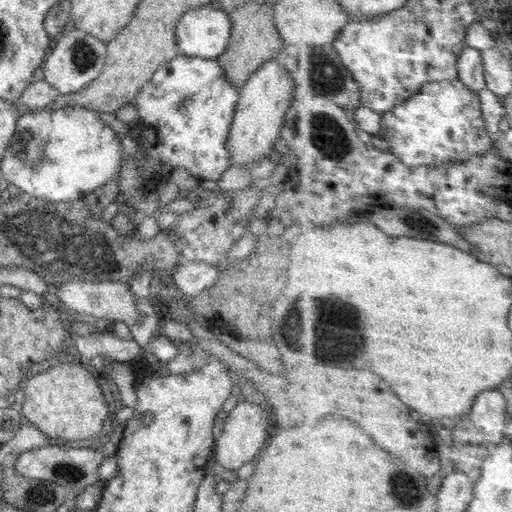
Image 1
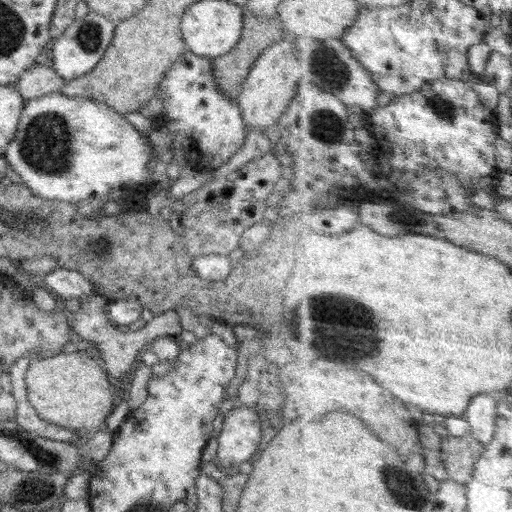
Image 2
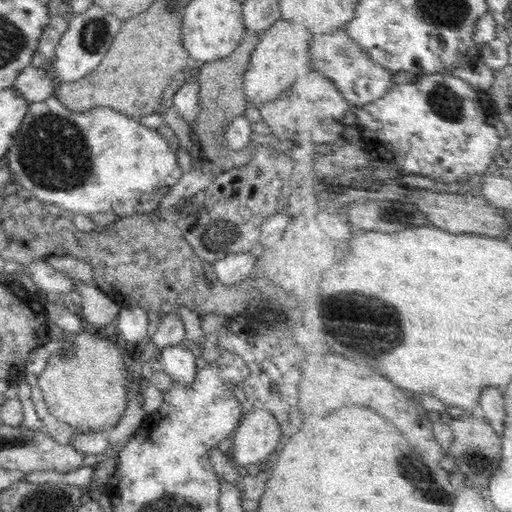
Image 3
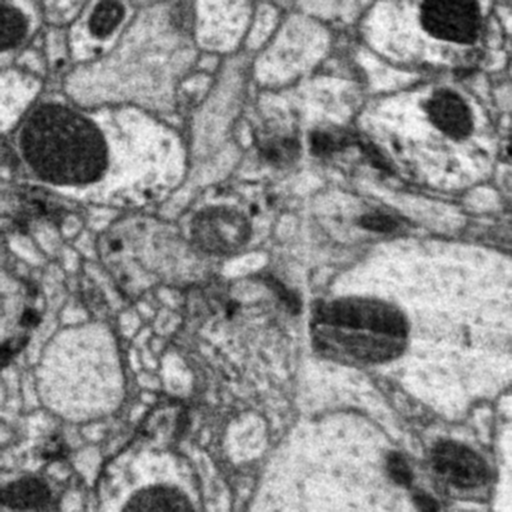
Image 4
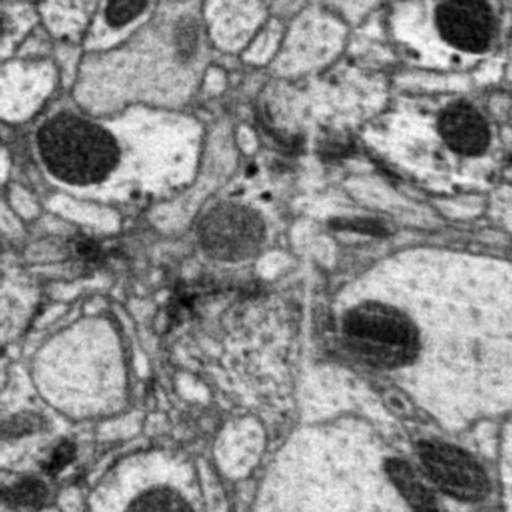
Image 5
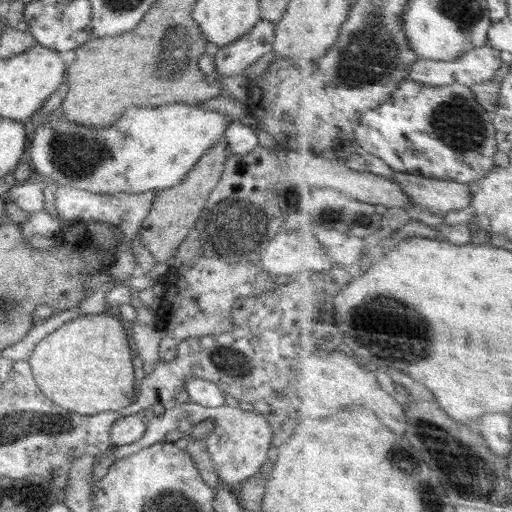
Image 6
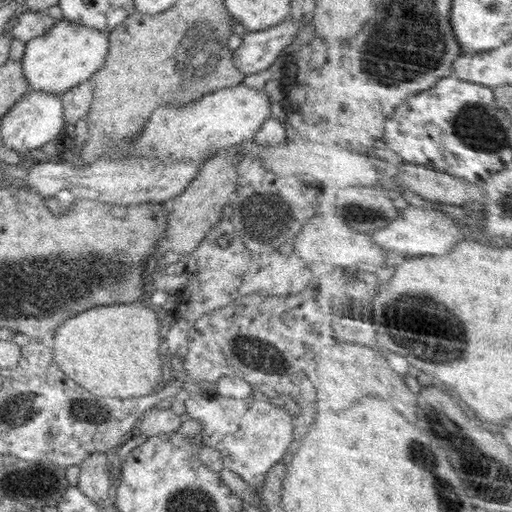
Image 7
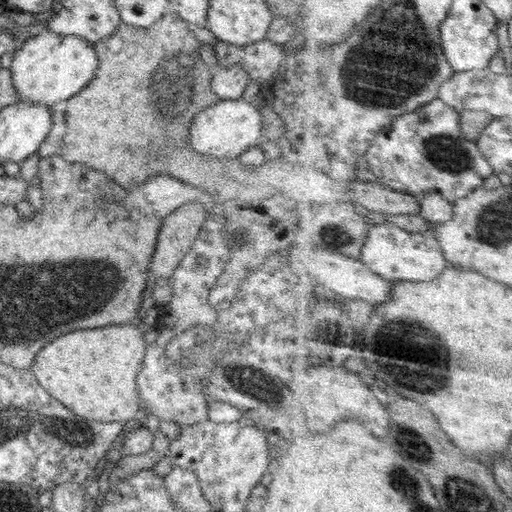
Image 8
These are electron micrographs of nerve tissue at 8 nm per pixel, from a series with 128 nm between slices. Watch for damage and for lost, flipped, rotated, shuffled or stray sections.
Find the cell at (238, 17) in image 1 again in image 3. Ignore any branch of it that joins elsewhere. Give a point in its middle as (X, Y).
(223, 97)

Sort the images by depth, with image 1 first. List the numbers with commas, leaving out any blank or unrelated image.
1, 2, 3, 4, 5, 6, 7, 8

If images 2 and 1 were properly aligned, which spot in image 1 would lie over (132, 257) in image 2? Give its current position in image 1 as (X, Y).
(133, 262)

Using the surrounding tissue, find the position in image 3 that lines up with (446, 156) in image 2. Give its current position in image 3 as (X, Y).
(446, 147)

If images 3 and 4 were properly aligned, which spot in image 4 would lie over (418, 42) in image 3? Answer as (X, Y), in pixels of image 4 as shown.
(422, 49)

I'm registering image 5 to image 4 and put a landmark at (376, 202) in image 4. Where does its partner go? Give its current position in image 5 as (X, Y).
(380, 209)

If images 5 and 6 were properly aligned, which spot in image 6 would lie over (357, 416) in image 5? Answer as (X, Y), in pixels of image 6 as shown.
(358, 409)

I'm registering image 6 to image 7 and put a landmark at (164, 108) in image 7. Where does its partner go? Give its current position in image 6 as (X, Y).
(138, 120)

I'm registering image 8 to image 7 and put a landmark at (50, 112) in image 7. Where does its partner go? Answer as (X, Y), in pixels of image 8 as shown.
(27, 132)

